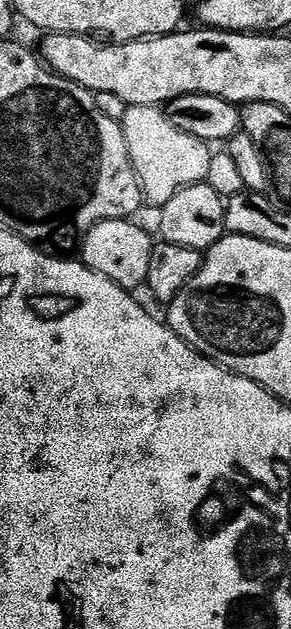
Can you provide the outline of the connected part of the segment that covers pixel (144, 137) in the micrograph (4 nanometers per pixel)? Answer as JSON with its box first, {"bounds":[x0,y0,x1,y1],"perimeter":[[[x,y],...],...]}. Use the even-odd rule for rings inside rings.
{"bounds":[122,107,213,205],"perimeter":[[[129,107],[122,126],[132,164],[136,166],[140,186],[149,204],[162,205],[183,187],[207,180],[213,156],[209,144],[178,129],[160,107]]]}

